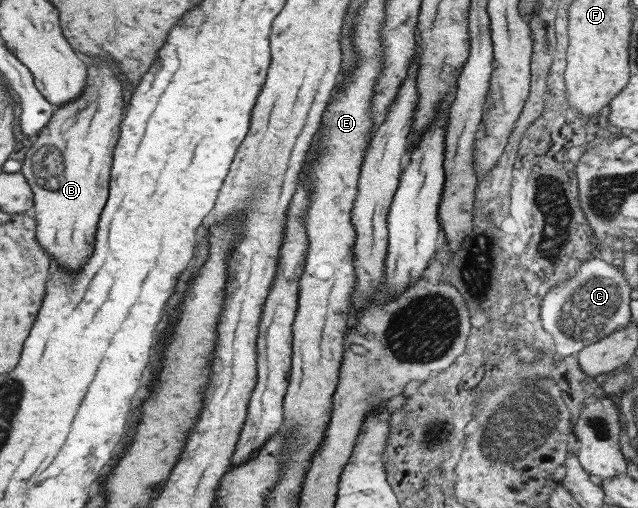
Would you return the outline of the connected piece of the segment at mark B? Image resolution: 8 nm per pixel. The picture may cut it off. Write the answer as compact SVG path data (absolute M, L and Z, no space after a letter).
M94 58L96 64L88 66L88 88L76 100L58 107L52 120L37 136L23 160L23 174L35 193L35 217L39 222L37 239L58 264L75 273L87 265L94 254L99 222L111 192L111 172L116 161L115 148L119 143L124 121L124 92L118 66Z

